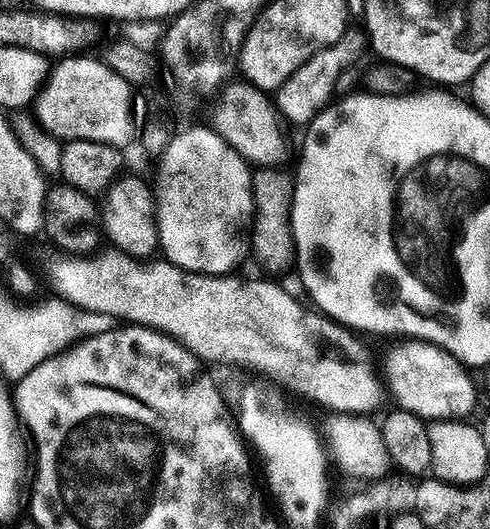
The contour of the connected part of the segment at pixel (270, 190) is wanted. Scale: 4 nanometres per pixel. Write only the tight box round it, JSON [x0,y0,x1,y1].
[250,167,296,277]

